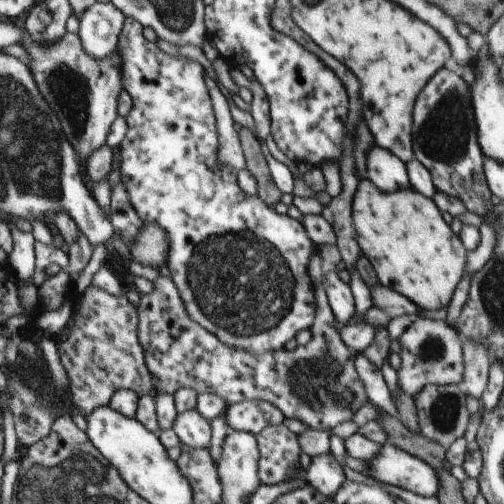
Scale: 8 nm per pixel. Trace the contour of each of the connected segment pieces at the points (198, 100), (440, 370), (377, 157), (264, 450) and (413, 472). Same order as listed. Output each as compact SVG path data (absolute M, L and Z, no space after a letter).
M125 17L123 31L119 36L119 43L116 51L121 56L121 70L123 72L123 83L128 94L130 94L133 105L127 120L128 130L125 137L119 144L121 148L121 180L126 185L131 203L146 222L158 223L169 234L169 258L166 266L168 275L178 282L178 290L182 290L181 298L186 298L185 306L190 306L190 318L194 322L200 323L206 330L217 335L223 343L230 346L243 348L252 351L254 354L266 351L284 349L288 340L303 330L309 329L315 319L317 312L317 302L313 280L309 275L309 262L311 256L319 254L319 245L308 235L302 222L294 220L288 214L279 214L271 206L268 206L257 194L249 195L241 189L238 180L239 172L230 165L221 165L218 160L218 131L216 128L216 117L213 109L213 102L209 93L208 85L205 81L204 67L194 59L187 59L184 55L169 55L165 53L155 42L148 41L142 35L143 26L130 17Z
M417 317L398 339L401 344L401 367L397 371L398 387L416 396L426 385L462 386L465 364L463 341L447 321Z
M374 144L367 156L366 178L381 191L412 187L406 172L406 163L385 148Z
M284 423L270 425L256 436L259 448L259 477L261 484L278 484L299 464L300 452L297 434Z
M390 443L367 460L365 474L423 497L436 497L440 486L437 472L429 464Z

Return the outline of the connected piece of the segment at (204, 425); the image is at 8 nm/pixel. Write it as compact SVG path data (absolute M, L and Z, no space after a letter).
M198 409L177 413L172 428L178 435L181 445L199 449L208 446L212 440L210 421L201 415Z

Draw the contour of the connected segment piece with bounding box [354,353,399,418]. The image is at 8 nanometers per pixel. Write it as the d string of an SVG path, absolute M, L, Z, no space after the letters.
M364 353L357 354L354 367L356 367L356 373L364 384L369 402L382 407L390 416L398 418L398 410L392 400L381 368L370 362L370 359Z

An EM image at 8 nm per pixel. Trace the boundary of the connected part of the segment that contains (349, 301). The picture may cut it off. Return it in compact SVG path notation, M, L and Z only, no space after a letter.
M337 271L327 272L325 275L325 291L334 313L335 319L342 325L347 325L351 322L356 314L356 304L350 285L344 283L337 274Z

